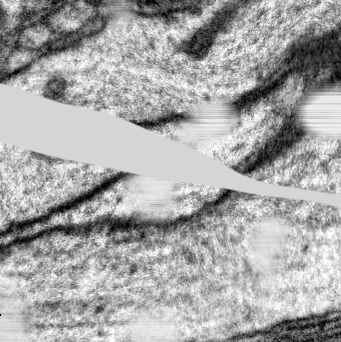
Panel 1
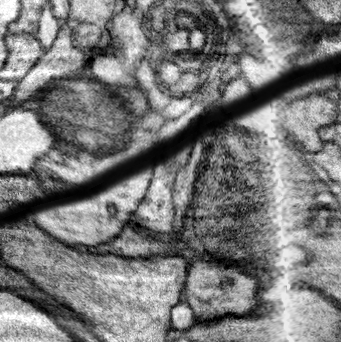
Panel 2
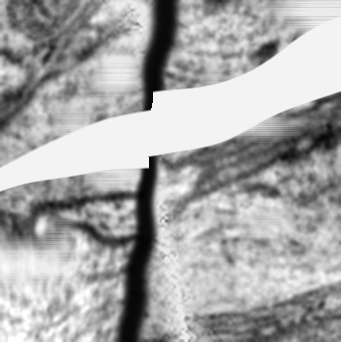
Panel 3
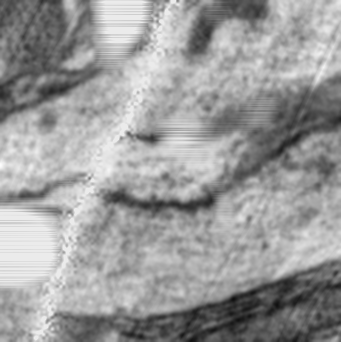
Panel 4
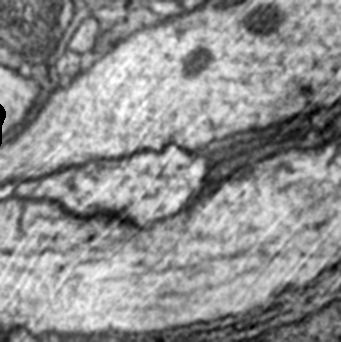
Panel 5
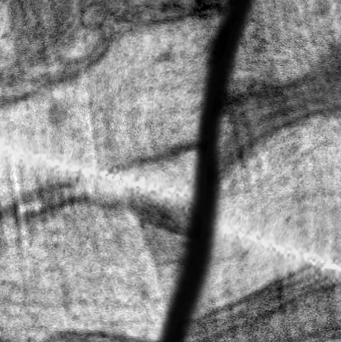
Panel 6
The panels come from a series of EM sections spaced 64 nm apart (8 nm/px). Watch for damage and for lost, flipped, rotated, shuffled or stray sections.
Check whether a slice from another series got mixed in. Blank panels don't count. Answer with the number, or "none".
2

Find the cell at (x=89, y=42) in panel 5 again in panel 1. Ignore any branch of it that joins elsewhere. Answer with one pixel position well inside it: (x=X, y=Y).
(x=72, y=17)

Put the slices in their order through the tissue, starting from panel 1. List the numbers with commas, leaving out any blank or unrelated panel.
1, 6, 4, 3, 5

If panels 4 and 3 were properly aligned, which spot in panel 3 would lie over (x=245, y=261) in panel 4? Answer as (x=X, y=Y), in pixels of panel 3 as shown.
(x=207, y=279)

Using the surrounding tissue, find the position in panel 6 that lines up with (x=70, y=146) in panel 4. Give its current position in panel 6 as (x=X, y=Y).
(x=79, y=142)

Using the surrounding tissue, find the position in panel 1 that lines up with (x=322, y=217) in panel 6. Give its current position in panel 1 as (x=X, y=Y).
(x=337, y=253)

